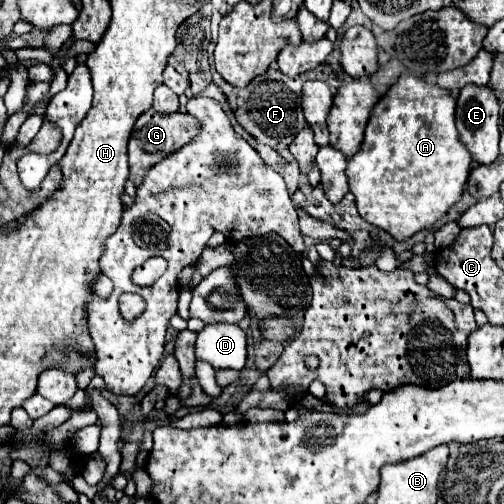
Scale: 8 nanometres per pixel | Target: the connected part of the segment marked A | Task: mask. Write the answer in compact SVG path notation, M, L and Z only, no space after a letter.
M402 74L376 104L360 150L348 160L350 192L356 198L360 216L404 242L420 230L432 228L460 198L472 170L472 154L462 144L456 130L456 98L438 84L428 84L416 76Z

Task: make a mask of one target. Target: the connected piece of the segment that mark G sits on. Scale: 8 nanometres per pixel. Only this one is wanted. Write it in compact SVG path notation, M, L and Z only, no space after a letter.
M154 108L146 110L134 124L132 140L130 140L130 180L134 186L140 186L144 176L150 168L154 168L162 158L170 156L172 152L180 150L184 144L190 144L194 136L200 134L200 124L194 116L174 112L174 114L160 114Z

